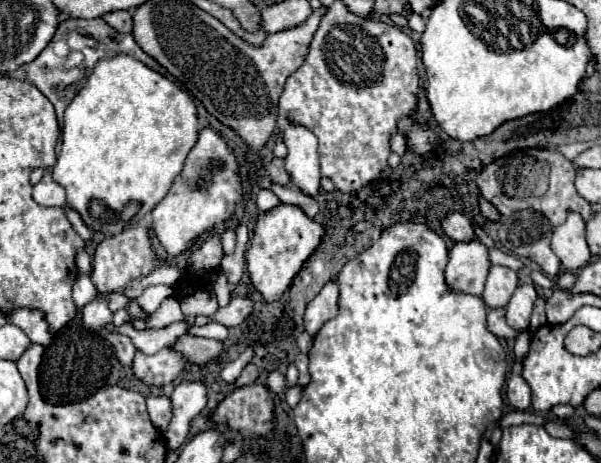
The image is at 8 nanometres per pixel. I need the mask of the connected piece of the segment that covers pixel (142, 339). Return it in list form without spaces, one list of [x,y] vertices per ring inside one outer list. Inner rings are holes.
[[[124,323],[122,327],[118,327],[118,333],[130,337],[130,341],[136,345],[136,349],[140,349],[148,355],[154,355],[162,347],[172,347],[176,343],[176,339],[184,333],[182,327],[184,325],[174,323],[164,329],[156,329],[156,331],[138,331],[130,323]]]

